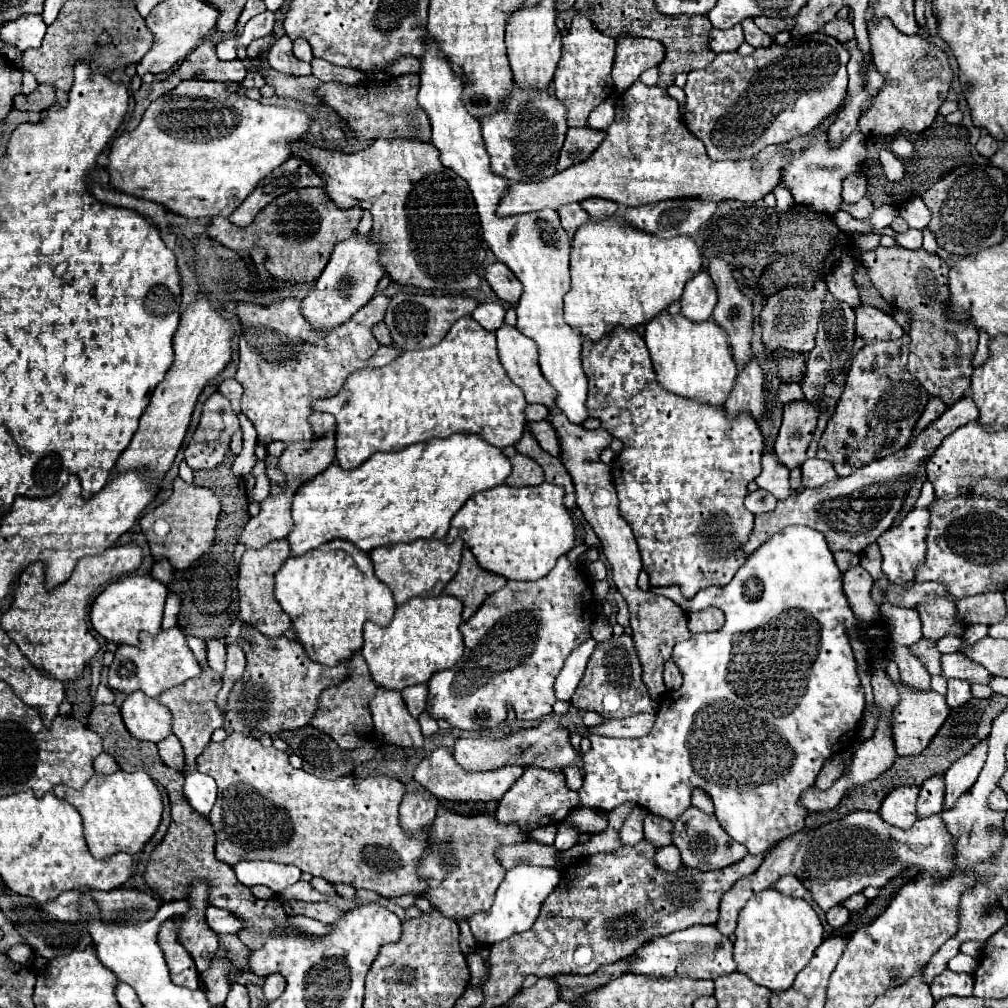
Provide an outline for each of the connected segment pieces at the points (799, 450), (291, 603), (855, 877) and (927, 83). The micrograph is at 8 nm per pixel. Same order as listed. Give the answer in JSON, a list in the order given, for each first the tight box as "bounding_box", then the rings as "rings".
[{"bounding_box":[775,399,819,469],"rings":[[[801,399],[797,403],[787,403],[783,407],[783,423],[775,441],[775,453],[783,465],[789,469],[801,465],[805,461],[807,447],[813,439],[817,427],[817,411],[819,405]]]},{"bounding_box":[275,541,395,665],"rings":[[[331,541],[309,551],[303,557],[289,557],[281,571],[275,575],[275,599],[291,617],[293,631],[297,635],[297,641],[305,647],[307,657],[321,665],[337,665],[341,661],[349,661],[363,647],[363,623],[373,621],[379,627],[387,627],[395,613],[393,595],[389,587],[375,577],[367,553],[345,541]]]},{"bounding_box":[717,811,953,937],"rings":[[[853,811],[847,817],[839,819],[839,821],[831,821],[827,825],[821,825],[817,829],[809,829],[809,831],[799,831],[789,839],[783,839],[781,843],[777,843],[763,859],[761,867],[749,875],[739,879],[721,899],[721,917],[717,921],[717,929],[729,937],[735,931],[737,925],[737,915],[743,909],[743,905],[751,899],[753,893],[771,889],[777,879],[785,877],[785,875],[795,875],[811,893],[815,903],[823,909],[829,911],[831,907],[843,903],[849,895],[853,893],[861,893],[865,887],[873,885],[873,887],[883,887],[887,885],[893,877],[901,875],[905,869],[913,869],[913,871],[927,871],[931,875],[939,875],[939,877],[949,877],[953,871],[953,837],[947,833],[943,821],[939,815],[931,815],[925,819],[919,819],[911,829],[903,831],[899,827],[893,827],[889,823],[885,823],[877,813],[873,811]]]},{"bounding_box":[859,19,953,135],"rings":[[[881,19],[875,25],[867,21],[867,29],[871,39],[873,63],[885,77],[885,85],[871,109],[859,119],[859,129],[865,135],[897,135],[901,131],[921,133],[933,123],[941,103],[947,99],[953,79],[947,55],[921,35],[909,37],[899,33],[889,19]]]}]

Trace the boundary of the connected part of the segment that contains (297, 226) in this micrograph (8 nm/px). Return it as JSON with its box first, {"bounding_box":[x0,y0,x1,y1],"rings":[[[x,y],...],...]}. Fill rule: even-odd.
{"bounding_box":[207,187,363,283],"rings":[[[309,187],[293,189],[277,197],[255,217],[247,229],[235,227],[225,217],[211,217],[207,235],[233,251],[249,253],[253,247],[265,247],[269,253],[265,267],[275,279],[289,283],[309,283],[321,275],[333,253],[333,247],[357,233],[361,217],[363,209],[337,209],[323,187]]]}

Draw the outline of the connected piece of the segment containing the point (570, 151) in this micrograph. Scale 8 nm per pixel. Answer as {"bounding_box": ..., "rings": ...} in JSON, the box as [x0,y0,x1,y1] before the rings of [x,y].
{"bounding_box":[557,127,605,171],"rings":[[[591,127],[569,129],[557,161],[557,171],[589,159],[589,155],[603,143],[603,139],[605,139],[605,131],[595,131]]]}

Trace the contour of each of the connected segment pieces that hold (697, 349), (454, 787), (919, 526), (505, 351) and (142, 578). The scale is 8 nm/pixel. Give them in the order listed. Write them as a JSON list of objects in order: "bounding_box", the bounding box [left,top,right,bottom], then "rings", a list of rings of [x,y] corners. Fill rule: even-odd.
[{"bounding_box":[645,313,737,407],"rings":[[[661,313],[649,321],[645,329],[645,343],[651,353],[657,381],[663,389],[711,407],[725,405],[737,377],[737,367],[725,331],[713,319],[693,323],[683,315]]]},{"bounding_box":[415,747,523,801],"rings":[[[445,747],[435,749],[427,759],[423,759],[415,769],[415,781],[421,783],[427,791],[431,791],[437,799],[447,801],[501,801],[501,797],[511,789],[511,785],[521,777],[523,767],[509,765],[487,773],[465,773],[451,753]]]},{"bounding_box":[879,481,935,585],"rings":[[[929,481],[923,483],[921,487],[921,495],[917,497],[917,503],[913,505],[913,511],[909,511],[909,517],[905,515],[905,519],[901,519],[901,523],[893,525],[891,529],[887,529],[879,539],[879,551],[883,555],[883,563],[881,563],[881,571],[887,577],[887,581],[903,585],[903,583],[911,583],[915,581],[915,571],[923,565],[925,561],[925,551],[927,551],[927,529],[929,529],[929,505],[935,501],[935,491],[933,485]]]},{"bounding_box":[497,325,557,409],"rings":[[[503,325],[497,331],[499,359],[509,379],[521,387],[527,403],[541,403],[549,409],[555,407],[557,391],[541,375],[537,363],[537,345],[525,337],[517,327]]]},{"bounding_box":[91,575,169,645],"rings":[[[127,575],[119,581],[105,587],[105,591],[95,599],[91,607],[91,623],[97,633],[101,633],[107,641],[113,641],[117,645],[137,645],[139,631],[147,631],[151,635],[157,635],[161,631],[161,619],[163,619],[163,605],[169,591],[167,587],[153,579],[151,575]]]}]

